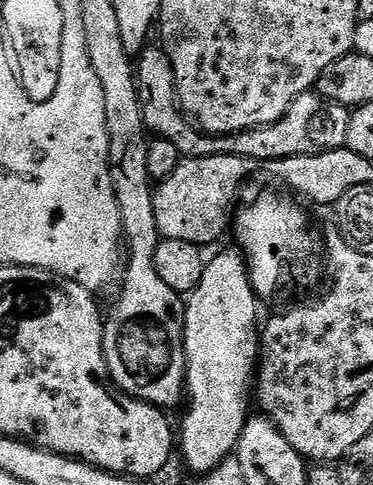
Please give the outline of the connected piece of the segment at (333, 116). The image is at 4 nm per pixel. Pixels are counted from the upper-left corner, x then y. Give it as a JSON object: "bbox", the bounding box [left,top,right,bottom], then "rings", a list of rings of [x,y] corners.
{"bbox":[134,48,351,164],"rings":[[[147,48],[137,55],[134,78],[138,81],[138,95],[140,96],[140,112],[144,112],[144,124],[147,131],[155,138],[172,140],[176,148],[185,151],[187,155],[196,158],[207,158],[217,154],[231,154],[241,158],[249,158],[255,164],[265,164],[267,162],[279,162],[285,158],[295,158],[296,156],[308,156],[309,154],[323,154],[345,147],[348,136],[348,124],[350,123],[351,107],[341,106],[339,102],[329,102],[327,98],[321,98],[317,92],[301,94],[296,96],[296,100],[276,120],[276,124],[268,124],[260,128],[245,130],[239,134],[208,134],[198,129],[197,125],[191,123],[190,119],[182,112],[182,107],[178,104],[178,99],[174,97],[174,73],[172,64],[168,60],[166,51],[161,48]]]}

